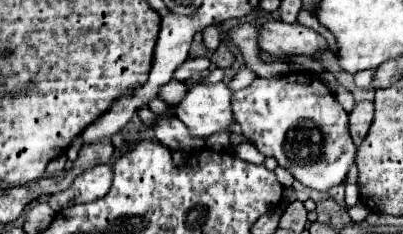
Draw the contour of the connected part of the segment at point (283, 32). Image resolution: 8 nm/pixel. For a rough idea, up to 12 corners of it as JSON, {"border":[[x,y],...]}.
{"border":[[268,21],[258,45],[274,57],[316,55],[326,39],[300,23]]}

